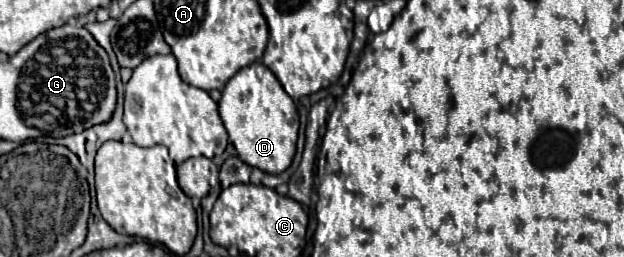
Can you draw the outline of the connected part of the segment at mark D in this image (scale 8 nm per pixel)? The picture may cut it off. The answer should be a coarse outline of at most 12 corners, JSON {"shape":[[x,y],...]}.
{"shape":[[267,66],[241,68],[219,114],[245,164],[291,166],[295,102]]}

